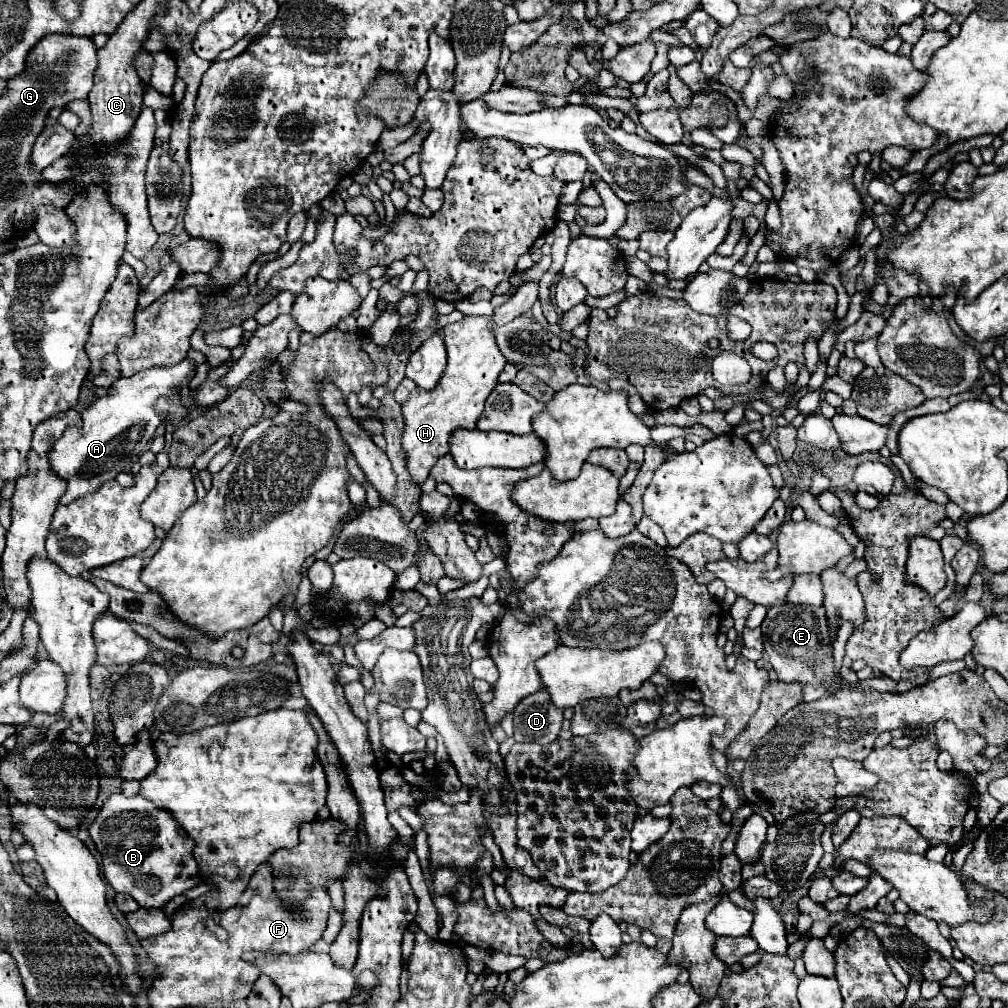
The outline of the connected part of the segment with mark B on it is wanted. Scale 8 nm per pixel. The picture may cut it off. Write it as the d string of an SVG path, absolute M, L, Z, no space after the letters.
M123 792L113 794L103 804L99 816L89 828L89 834L103 856L105 880L115 892L133 896L143 908L163 908L173 896L205 882L205 878L201 878L199 864L191 854L191 848L195 848L191 838L187 838L171 812L159 810L141 794L131 798Z

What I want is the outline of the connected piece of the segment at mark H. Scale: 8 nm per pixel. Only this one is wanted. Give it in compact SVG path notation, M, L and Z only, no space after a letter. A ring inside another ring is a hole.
M465 316L462 320L445 326L443 338L447 351L447 370L443 378L429 392L415 388L411 398L403 404L403 450L407 456L407 468L413 480L419 484L429 476L435 462L449 452L451 434L457 428L477 428L483 404L499 382L499 374L507 360L499 352L492 326L491 316Z

